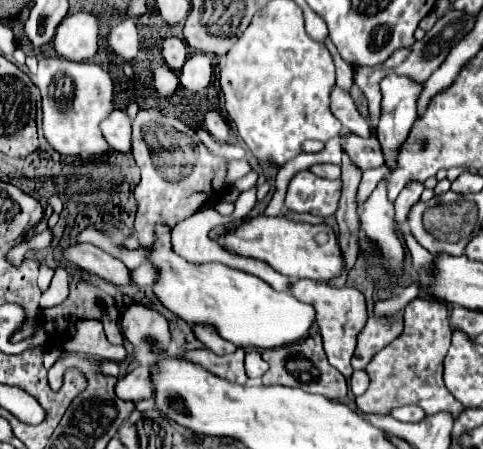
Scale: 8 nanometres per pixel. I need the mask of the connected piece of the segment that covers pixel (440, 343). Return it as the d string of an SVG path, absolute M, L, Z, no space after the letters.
M415 298L403 310L405 328L399 338L395 338L387 348L377 352L365 372L369 374L369 388L363 396L357 396L357 408L363 414L383 414L387 416L393 408L415 404L425 410L427 416L437 412L449 412L453 420L465 410L443 384L443 360L451 346L449 328L449 308L435 298Z

